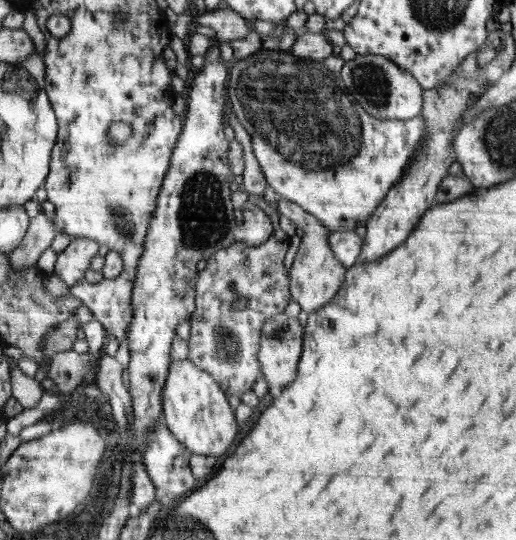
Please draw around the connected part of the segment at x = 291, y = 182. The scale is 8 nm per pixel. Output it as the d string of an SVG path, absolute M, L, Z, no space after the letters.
M261 47L249 57L237 60L233 63L228 96L233 113L251 136L253 153L266 182L275 193L300 205L331 231L366 227L389 191L407 175L427 136L422 115L405 121L379 120L351 99L340 75L325 71L321 61L297 57L291 50Z

